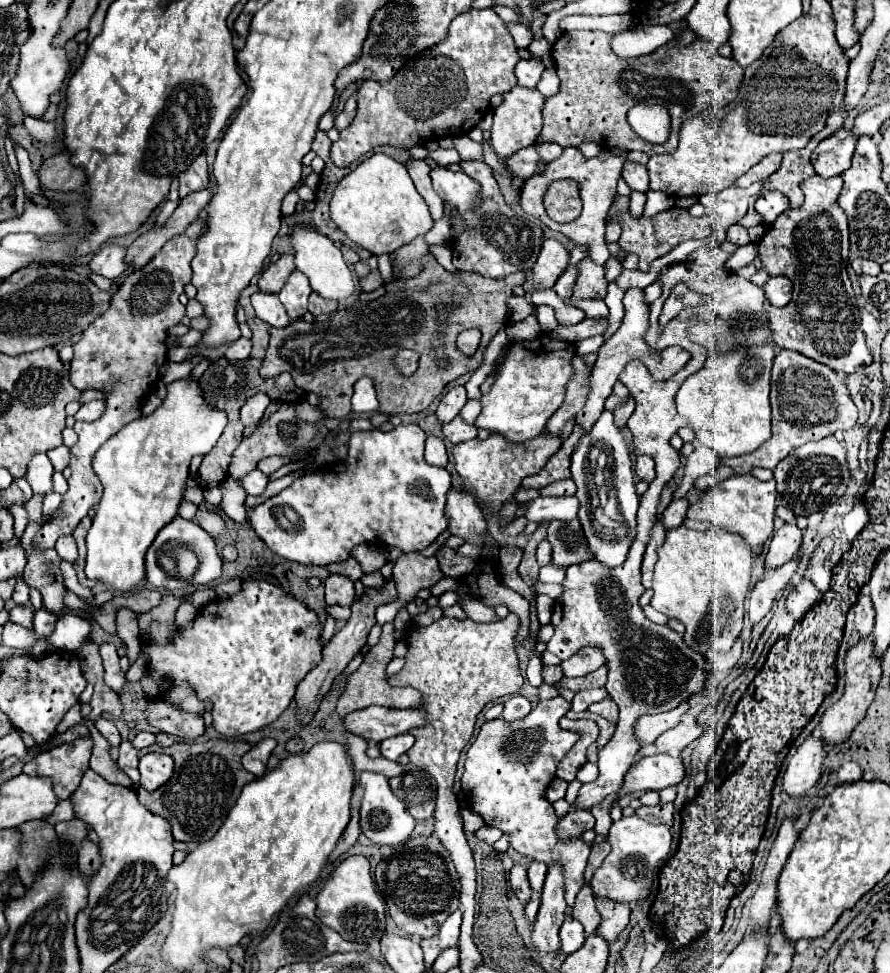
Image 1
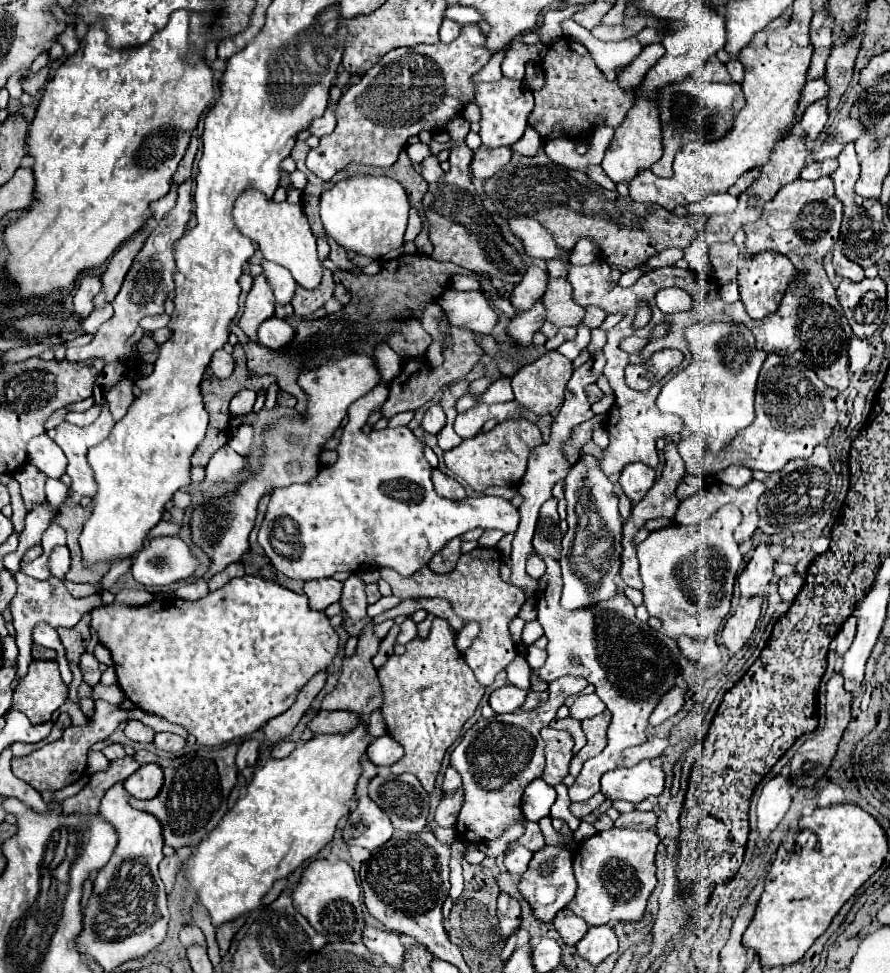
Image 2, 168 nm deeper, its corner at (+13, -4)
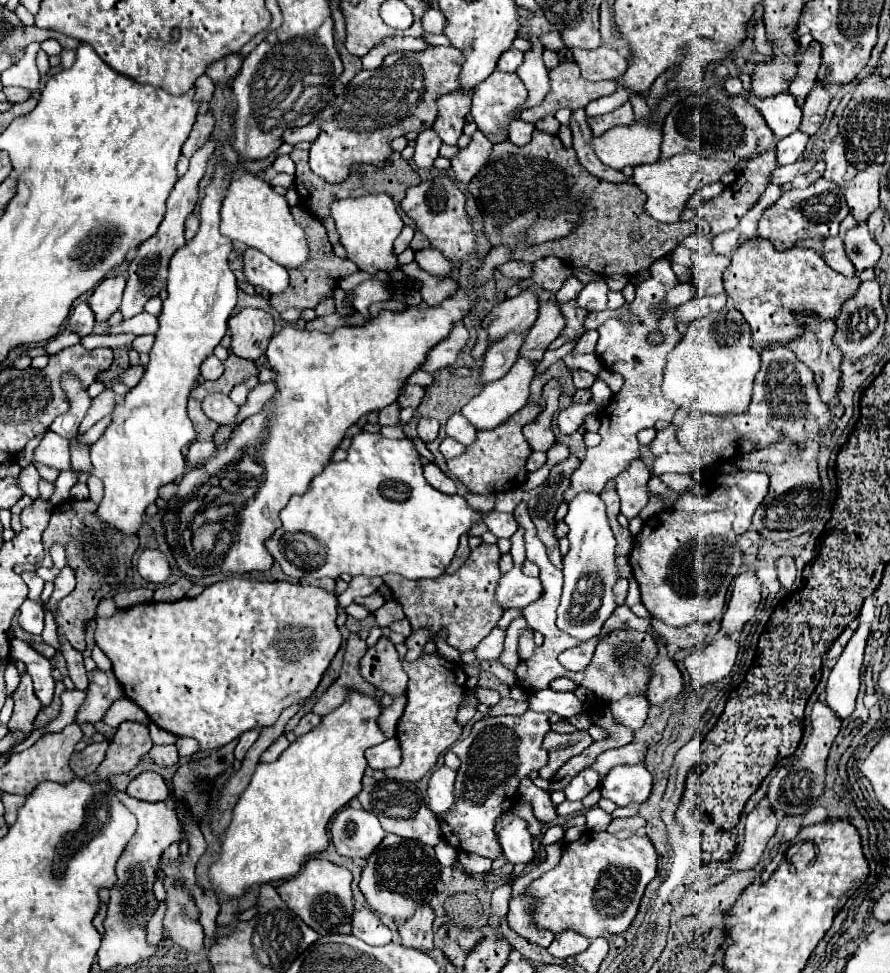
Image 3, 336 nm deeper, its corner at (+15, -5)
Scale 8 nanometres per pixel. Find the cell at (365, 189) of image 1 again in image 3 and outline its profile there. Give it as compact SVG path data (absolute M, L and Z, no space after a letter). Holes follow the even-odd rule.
M388 194L378 196L360 196L332 202L332 218L336 220L336 228L340 232L340 242L346 248L346 258L352 260L358 270L376 274L376 272L392 272L396 268L396 256L392 252L392 244L396 236L402 232L404 222L398 214L396 204Z

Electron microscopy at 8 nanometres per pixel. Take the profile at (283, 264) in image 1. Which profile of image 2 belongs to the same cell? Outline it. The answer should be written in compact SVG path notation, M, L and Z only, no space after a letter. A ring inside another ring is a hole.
M260 273L260 275L254 277L254 285L252 285L252 289L250 289L250 293L248 293L248 299L246 299L244 315L242 315L240 323L238 323L238 325L242 327L242 331L244 331L252 341L258 339L258 337L256 337L258 325L260 325L264 319L268 319L268 317L274 315L274 307L276 307L276 303L274 303L272 287L270 287L266 275Z

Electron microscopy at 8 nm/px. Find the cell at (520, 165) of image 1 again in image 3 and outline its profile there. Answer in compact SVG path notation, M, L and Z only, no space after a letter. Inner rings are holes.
M476 130L470 144L452 158L452 170L456 180L470 182L472 176L486 164L490 152L492 152L492 142L480 130Z

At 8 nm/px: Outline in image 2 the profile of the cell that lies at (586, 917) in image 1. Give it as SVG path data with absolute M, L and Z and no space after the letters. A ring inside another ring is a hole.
M566 907L554 917L554 927L562 935L566 945L576 945L588 931L588 923L584 919L578 919L578 915L574 915Z

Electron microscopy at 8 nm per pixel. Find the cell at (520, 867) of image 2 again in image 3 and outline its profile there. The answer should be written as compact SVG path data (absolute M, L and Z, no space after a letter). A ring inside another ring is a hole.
M508 810L504 812L504 816L500 816L500 820L496 820L494 828L498 832L498 840L508 862L518 864L518 862L534 860L536 856L532 846L534 838L526 828L526 820L522 820L512 810Z

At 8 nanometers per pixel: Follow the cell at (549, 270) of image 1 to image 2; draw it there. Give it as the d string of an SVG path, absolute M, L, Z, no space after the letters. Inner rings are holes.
M530 265L526 275L522 277L522 281L514 287L514 291L510 295L512 305L518 311L530 309L536 303L536 299L540 299L544 295L546 285L548 285L548 273L536 265Z

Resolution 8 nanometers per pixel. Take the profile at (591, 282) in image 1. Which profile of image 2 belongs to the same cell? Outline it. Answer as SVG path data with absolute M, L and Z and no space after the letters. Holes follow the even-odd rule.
M552 277L548 283L548 289L544 293L544 305L548 311L546 323L542 325L542 333L546 337L556 335L556 331L564 325L578 325L584 319L586 309L578 307L578 303L574 303L572 299L572 287L570 281L566 277Z

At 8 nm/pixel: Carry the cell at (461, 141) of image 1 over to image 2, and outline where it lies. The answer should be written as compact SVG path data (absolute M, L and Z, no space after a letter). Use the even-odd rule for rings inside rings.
M416 143L416 145L408 145L408 147L406 147L406 153L408 153L408 157L410 157L414 163L422 163L422 161L430 155L430 147L424 145L424 143Z

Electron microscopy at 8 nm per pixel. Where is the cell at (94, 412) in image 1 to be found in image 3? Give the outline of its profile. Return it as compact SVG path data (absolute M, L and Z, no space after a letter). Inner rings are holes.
M106 388L100 396L96 396L96 398L92 400L92 408L88 410L86 418L82 420L82 424L80 424L80 432L90 430L98 420L102 420L104 416L112 414L114 406L116 406L116 394L114 394L110 388Z

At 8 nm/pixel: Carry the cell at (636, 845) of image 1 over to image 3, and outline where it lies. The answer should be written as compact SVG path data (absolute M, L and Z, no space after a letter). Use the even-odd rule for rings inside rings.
M584 830L584 834L576 842L564 846L562 858L552 870L548 870L538 880L528 884L524 896L536 902L534 924L538 930L548 930L552 934L572 930L590 940L600 936L614 936L614 934L622 934L634 920L644 888L656 876L656 866L658 866L658 856L650 838L632 836L626 840L618 840L610 832Z

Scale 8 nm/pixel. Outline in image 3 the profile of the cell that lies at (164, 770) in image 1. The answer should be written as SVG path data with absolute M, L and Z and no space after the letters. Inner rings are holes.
M144 772L136 776L126 790L128 796L136 800L146 800L146 802L162 802L170 796L170 790L164 782L164 778L156 772Z

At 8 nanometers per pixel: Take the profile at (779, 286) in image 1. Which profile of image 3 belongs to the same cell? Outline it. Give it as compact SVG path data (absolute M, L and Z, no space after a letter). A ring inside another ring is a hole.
M752 238L740 244L732 252L730 266L724 270L724 290L744 314L752 330L752 340L758 346L772 342L792 342L798 332L802 334L806 324L800 322L798 330L794 312L808 314L818 320L834 320L844 300L852 298L858 286L858 276L848 278L834 272L812 248L792 246L780 252L764 238Z

